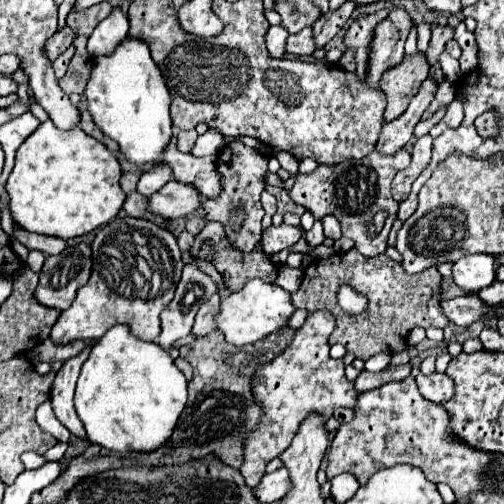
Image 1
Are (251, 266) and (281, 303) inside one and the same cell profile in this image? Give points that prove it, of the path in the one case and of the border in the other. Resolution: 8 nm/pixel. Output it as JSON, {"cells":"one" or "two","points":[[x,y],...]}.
{"cells":"two","points":[[231,292],[240,291],[250,280],[256,278],[261,278],[263,281],[266,281],[267,283],[275,282]]}

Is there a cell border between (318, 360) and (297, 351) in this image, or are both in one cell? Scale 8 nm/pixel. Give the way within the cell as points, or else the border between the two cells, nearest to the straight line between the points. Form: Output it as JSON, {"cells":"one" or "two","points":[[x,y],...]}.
{"cells":"one","points":[[317,361]]}

